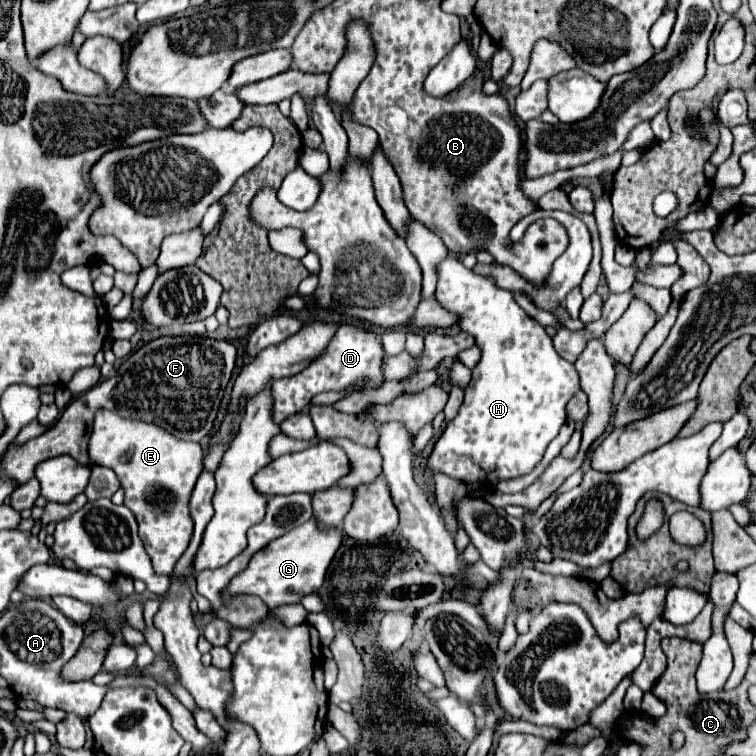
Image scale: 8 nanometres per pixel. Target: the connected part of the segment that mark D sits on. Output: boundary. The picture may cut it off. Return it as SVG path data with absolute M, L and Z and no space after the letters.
M344 324L338 328L334 338L328 344L328 350L320 354L316 360L310 362L310 366L304 368L304 372L292 376L292 378L280 378L272 384L272 396L274 396L274 422L280 424L284 418L294 414L296 410L304 410L312 396L328 390L342 390L362 378L370 380L372 388L378 388L382 384L382 344L378 342L376 334L370 330L358 328L354 324Z

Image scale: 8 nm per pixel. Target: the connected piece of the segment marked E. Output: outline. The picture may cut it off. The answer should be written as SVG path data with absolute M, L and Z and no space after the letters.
M96 410L92 434L90 434L90 442L88 442L88 456L94 466L110 466L116 472L116 476L122 484L122 490L124 490L124 506L128 506L132 510L132 514L136 516L138 534L152 560L154 572L168 576L174 570L174 564L178 562L178 558L188 548L188 542L192 538L194 522L192 522L188 504L190 504L190 494L194 490L194 484L196 484L200 472L204 470L202 446L196 442L180 440L174 434L160 430L160 426L156 426L156 424L120 418L112 410Z

